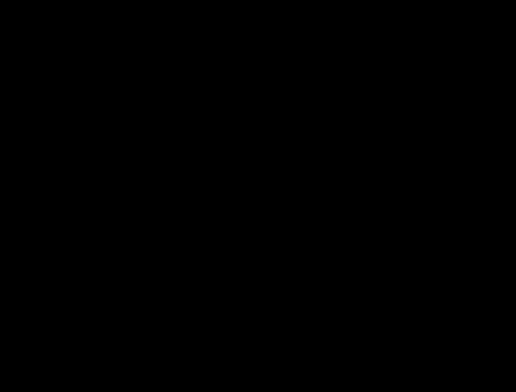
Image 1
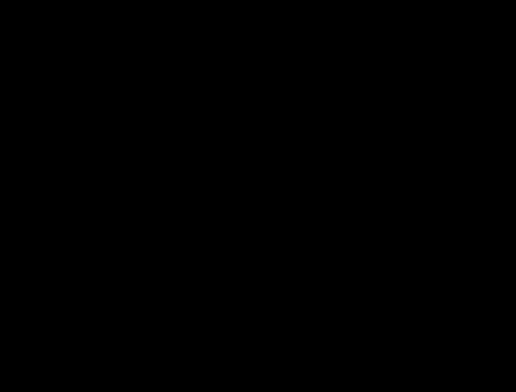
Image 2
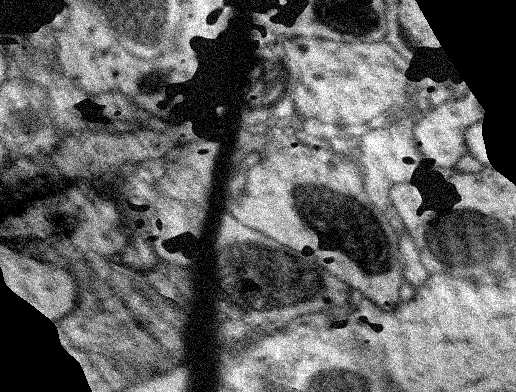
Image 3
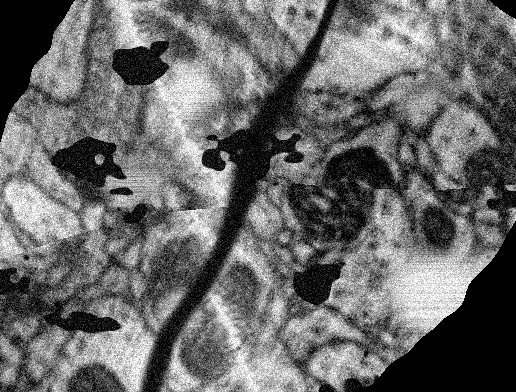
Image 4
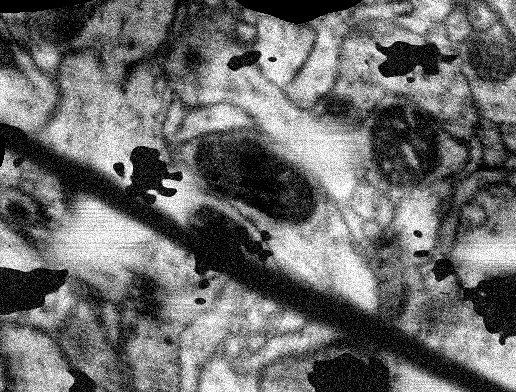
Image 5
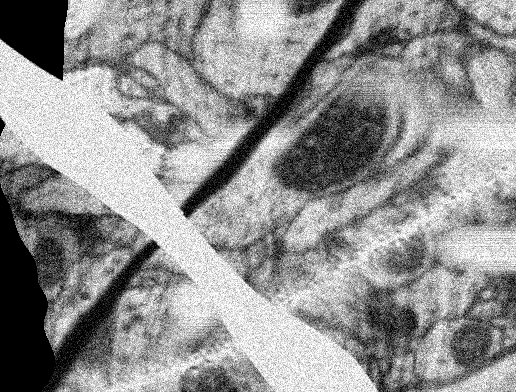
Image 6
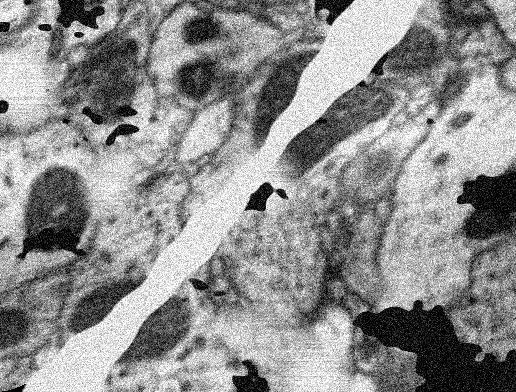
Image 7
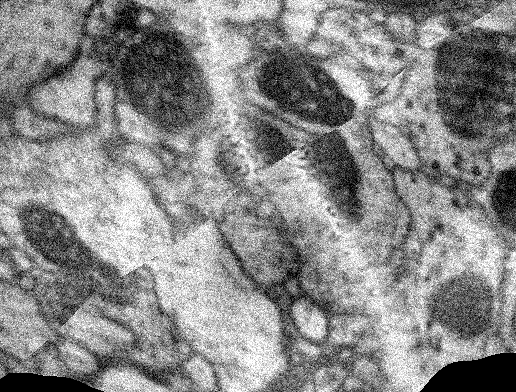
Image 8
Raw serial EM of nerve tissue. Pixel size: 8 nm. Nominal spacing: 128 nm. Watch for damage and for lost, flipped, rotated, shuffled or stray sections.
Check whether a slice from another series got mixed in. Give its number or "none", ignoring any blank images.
none

